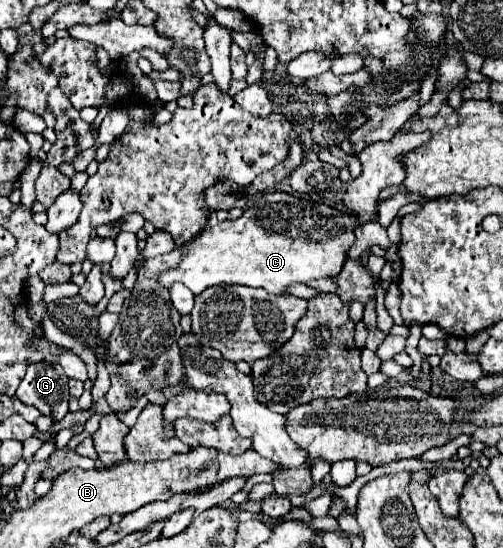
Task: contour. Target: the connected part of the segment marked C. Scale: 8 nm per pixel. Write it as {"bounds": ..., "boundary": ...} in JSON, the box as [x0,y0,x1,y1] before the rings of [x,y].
{"bounds":[160,191,358,295],"boundary":[[[282,191],[266,193],[250,209],[246,209],[240,219],[206,225],[202,229],[200,237],[194,239],[190,249],[184,253],[180,265],[176,269],[168,269],[160,275],[160,283],[164,287],[170,287],[172,283],[180,281],[194,295],[202,293],[206,287],[222,285],[222,283],[262,287],[268,293],[282,295],[294,283],[308,283],[312,279],[336,277],[342,271],[342,265],[348,257],[348,249],[356,241],[356,235],[354,235],[356,227],[358,227],[358,219],[354,215],[342,213],[326,203],[304,201],[304,199],[298,199],[298,197],[294,197],[290,193],[282,193]]]}

